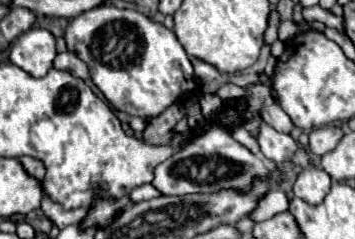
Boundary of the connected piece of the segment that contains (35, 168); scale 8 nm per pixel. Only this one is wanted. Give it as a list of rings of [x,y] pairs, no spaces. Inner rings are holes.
[[[23,155],[19,161],[25,165],[25,169],[27,169],[29,175],[41,177],[41,179],[45,177],[45,163],[43,163],[43,161],[39,161],[39,159],[35,159],[35,157],[27,157],[27,155]]]

